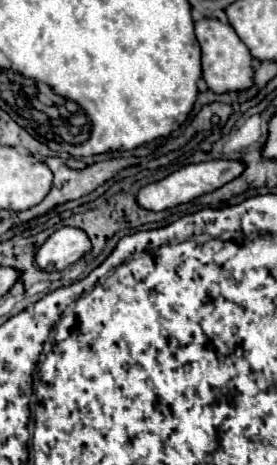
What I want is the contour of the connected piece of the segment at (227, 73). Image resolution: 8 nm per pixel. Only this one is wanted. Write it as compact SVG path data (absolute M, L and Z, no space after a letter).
M206 18L196 22L196 36L202 46L202 72L204 82L208 88L216 94L224 92L244 92L254 84L254 68L252 68L252 56L246 44L238 38L232 26L222 24L216 18Z

